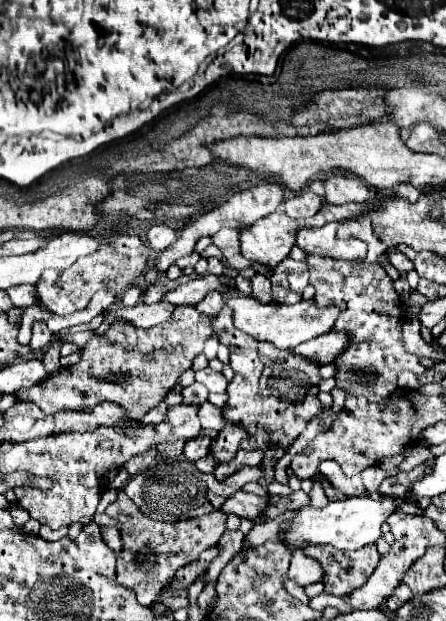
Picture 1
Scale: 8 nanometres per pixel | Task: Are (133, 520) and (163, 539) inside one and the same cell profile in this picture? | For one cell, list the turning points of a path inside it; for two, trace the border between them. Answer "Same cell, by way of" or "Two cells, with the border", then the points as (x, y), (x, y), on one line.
Same cell, by way of (153, 533)

